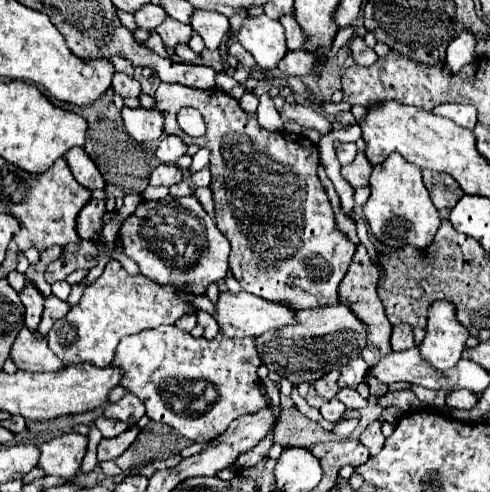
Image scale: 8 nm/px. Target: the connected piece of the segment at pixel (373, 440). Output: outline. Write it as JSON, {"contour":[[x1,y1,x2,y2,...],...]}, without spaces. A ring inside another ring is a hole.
{"contour":[[376,419,376,421,374,421,374,423,370,423,370,425,362,431,362,435,360,435,362,445,366,445,366,447,370,449,370,455,380,453,380,451,382,451,382,447,384,447,386,437,382,435,380,425,382,425,382,421,380,421,380,419]]}

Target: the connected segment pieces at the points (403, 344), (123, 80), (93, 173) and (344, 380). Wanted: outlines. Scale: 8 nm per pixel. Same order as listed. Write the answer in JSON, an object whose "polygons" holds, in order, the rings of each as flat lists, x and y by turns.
{"polygons":[[[396,325,392,331,392,351,404,351,414,347,412,339,412,327,408,325]],[[116,73,114,75,112,87,114,87,116,95,120,95,122,99,126,99,126,97,140,97,140,93,142,93,140,83,136,79,124,75,124,73]],[[74,147,72,151,68,151,66,161,68,161,70,171,76,177,76,181,80,185,84,185,86,189,94,191,94,189,104,189,106,187,102,173,96,169,96,163,88,157,88,153,84,149]],[[362,357,354,359,352,363,348,363,346,367,342,367,342,375,340,375,340,387,358,387,358,383,362,383,364,375,368,371,368,365,364,363]]]}

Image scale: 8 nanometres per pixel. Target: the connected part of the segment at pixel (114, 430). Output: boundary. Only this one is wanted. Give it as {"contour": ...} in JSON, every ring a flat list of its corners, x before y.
{"contour":[[100,417,96,421,96,427,102,431,104,437,116,437,128,429,128,425,124,421,116,421,116,419,108,419,108,417]]}

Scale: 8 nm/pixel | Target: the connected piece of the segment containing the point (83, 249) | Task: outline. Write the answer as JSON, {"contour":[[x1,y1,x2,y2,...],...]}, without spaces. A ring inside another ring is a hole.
{"contour":[[84,241,84,243,74,243,64,247,64,255,52,263,46,271,46,281,52,285,56,281,66,279,72,271,76,269,92,269,96,265,98,259,98,249,94,245,94,241]]}

